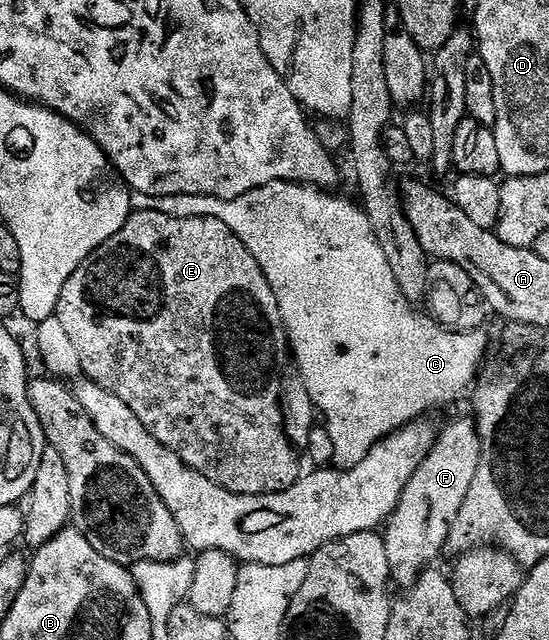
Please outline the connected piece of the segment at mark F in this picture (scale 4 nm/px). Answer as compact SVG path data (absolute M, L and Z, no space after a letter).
M472 420L453 421L445 430L442 428L438 432L427 459L423 459L423 463L419 463L419 471L411 475L393 516L383 529L389 571L396 584L398 581L401 587L412 585L430 568L429 561L435 560L441 549L443 553L449 540L449 526L455 515L459 515L459 507L463 507L467 491L471 491L480 458L481 440Z

